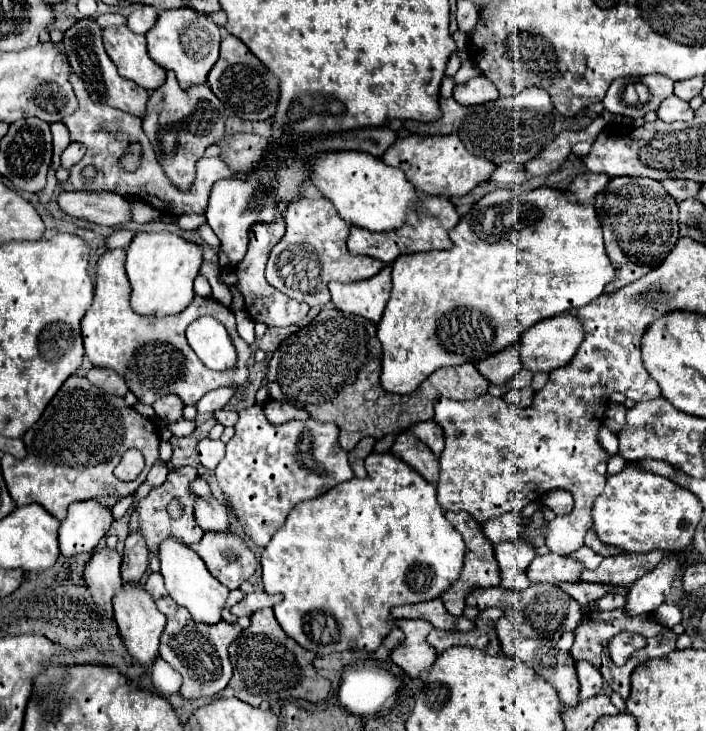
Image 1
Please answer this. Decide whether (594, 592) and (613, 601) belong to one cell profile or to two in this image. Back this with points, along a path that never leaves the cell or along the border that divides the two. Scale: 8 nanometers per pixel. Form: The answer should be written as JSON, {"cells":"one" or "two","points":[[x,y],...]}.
{"cells":"two","points":[[590,605],[600,600],[608,593],[615,593],[617,595],[625,594]]}

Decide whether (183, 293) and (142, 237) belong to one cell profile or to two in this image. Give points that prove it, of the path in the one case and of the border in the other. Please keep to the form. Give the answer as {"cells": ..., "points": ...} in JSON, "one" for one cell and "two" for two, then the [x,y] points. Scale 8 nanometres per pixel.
{"cells":"one","points":[[158,263]]}

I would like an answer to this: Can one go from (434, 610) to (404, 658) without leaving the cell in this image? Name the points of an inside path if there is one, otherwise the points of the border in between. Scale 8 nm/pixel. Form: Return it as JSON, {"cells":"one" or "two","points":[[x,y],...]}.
{"cells":"two","points":[[393,622],[401,618],[421,619],[430,622],[434,627]]}

